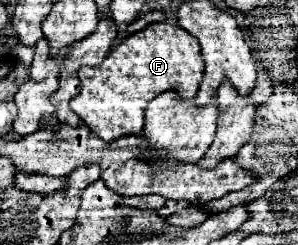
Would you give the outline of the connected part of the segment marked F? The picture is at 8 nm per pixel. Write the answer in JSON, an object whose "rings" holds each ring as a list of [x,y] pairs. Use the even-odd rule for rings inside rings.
{"rings":[[[172,22],[150,24],[114,46],[100,68],[80,68],[78,78],[82,82],[82,90],[76,98],[72,98],[70,108],[98,138],[114,142],[122,136],[142,132],[144,110],[158,94],[174,90],[182,98],[194,100],[202,72],[204,60],[194,36],[188,36],[184,28]]]}

